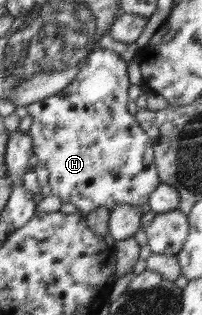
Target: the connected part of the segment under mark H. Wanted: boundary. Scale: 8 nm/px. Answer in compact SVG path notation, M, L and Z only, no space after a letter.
M93 50L80 66L77 76L59 94L51 95L39 102L27 105L33 118L31 130L32 153L49 171L48 184L51 194L58 195L63 202L73 203L85 215L93 209L119 208L120 204L142 206L148 203L155 188L162 183L158 167L153 163L151 138L142 129L138 119L127 111L127 63L113 51Z

